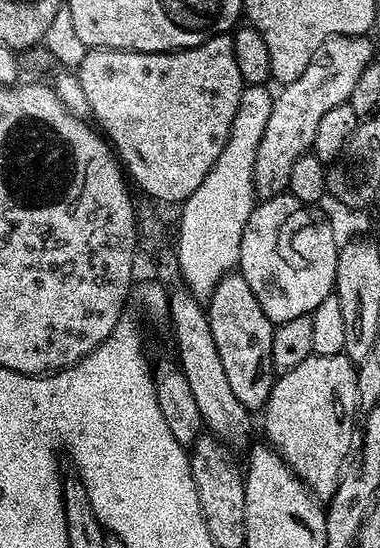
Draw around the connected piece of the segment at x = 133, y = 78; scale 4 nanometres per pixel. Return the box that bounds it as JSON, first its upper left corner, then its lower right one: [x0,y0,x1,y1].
[75,34,243,205]

